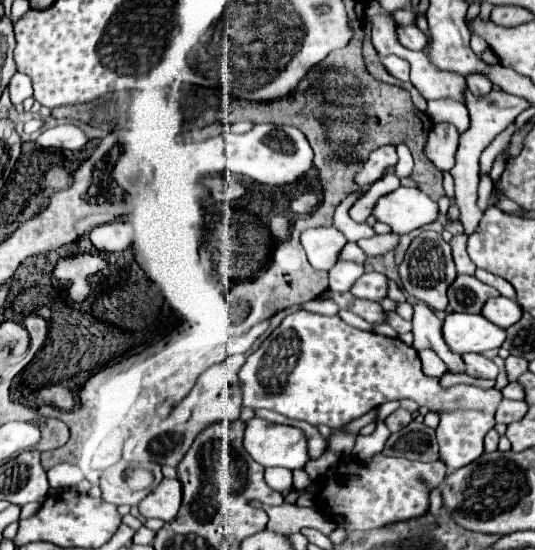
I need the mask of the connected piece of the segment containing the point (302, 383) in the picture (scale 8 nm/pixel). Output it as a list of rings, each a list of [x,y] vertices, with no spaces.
[[[297,310],[285,316],[283,322],[247,358],[247,362],[239,370],[239,388],[243,392],[243,406],[251,410],[267,408],[293,420],[305,420],[313,426],[325,424],[331,428],[339,428],[389,400],[411,398],[419,406],[427,406],[431,412],[441,414],[441,422],[437,426],[439,460],[443,460],[453,470],[467,466],[483,454],[483,438],[495,426],[493,416],[503,398],[499,396],[501,392],[497,388],[485,390],[473,384],[457,384],[455,388],[443,388],[439,384],[439,378],[427,376],[423,372],[417,350],[399,342],[399,338],[387,338],[375,332],[351,328],[339,316],[311,314],[305,310]]]

